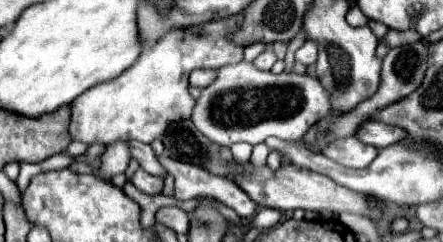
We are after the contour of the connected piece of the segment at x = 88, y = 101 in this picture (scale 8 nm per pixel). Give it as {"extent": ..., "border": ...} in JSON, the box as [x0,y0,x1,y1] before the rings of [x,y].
{"extent":[70,16,242,146],"border":[[[228,16],[222,20],[214,20],[202,26],[196,26],[196,32],[190,32],[190,28],[186,30],[172,30],[172,34],[166,34],[164,38],[158,40],[158,44],[152,44],[148,48],[142,50],[142,54],[138,56],[138,60],[124,70],[118,78],[92,86],[90,90],[86,90],[84,94],[80,94],[80,98],[74,98],[74,102],[70,104],[70,138],[74,142],[84,142],[84,144],[102,144],[102,146],[110,146],[116,140],[140,140],[144,144],[150,144],[154,138],[160,138],[166,130],[166,126],[170,122],[176,122],[180,118],[190,118],[192,108],[196,104],[196,100],[190,96],[188,92],[188,74],[194,68],[222,68],[226,64],[236,64],[242,60],[242,48],[232,44],[226,36],[228,32],[232,32],[238,24],[242,22],[242,16]]]}

